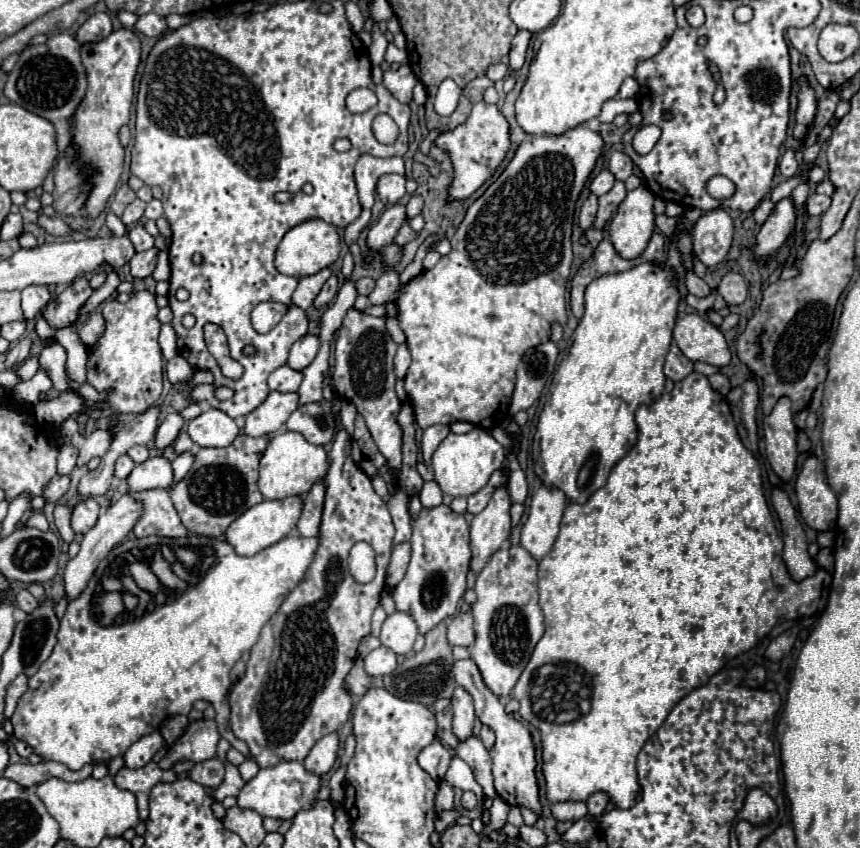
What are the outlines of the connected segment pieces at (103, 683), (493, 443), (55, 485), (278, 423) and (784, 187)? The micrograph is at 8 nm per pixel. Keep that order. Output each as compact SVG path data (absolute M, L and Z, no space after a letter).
M195 534L183 538L183 548L189 548L197 556L191 584L175 598L169 594L169 602L153 612L135 616L123 610L113 624L105 624L103 614L95 610L97 596L93 590L69 602L51 656L41 664L37 674L29 678L27 692L19 698L11 716L13 734L31 746L33 754L41 756L43 762L53 760L65 764L69 770L81 770L85 764L107 764L123 756L139 738L161 728L161 722L171 714L183 712L183 716L187 716L195 700L205 700L215 708L219 734L241 754L249 756L247 744L235 738L229 724L229 690L233 686L229 672L259 640L261 628L305 576L317 550L317 538L287 536L249 558L237 556L233 546L225 540Z
M475 428L467 434L449 434L439 448L435 450L433 458L431 458L431 468L435 474L435 482L439 484L439 488L449 494L449 496L471 496L477 490L481 490L487 482L489 476L499 470L505 462L507 450L485 430Z
M61 474L53 476L53 478L51 478L51 482L47 484L45 492L43 492L45 502L59 502L59 500L63 498L63 494L67 492L69 482L71 482L71 476L61 476Z
M269 392L267 400L245 416L245 434L247 436L267 436L283 428L285 420L297 408L297 394Z
M795 176L795 178L785 180L783 184L779 184L779 188L775 188L775 190L771 192L771 202L773 202L773 204L777 204L781 198L787 198L787 196L791 194L791 190L793 190L801 180L803 180L801 176Z

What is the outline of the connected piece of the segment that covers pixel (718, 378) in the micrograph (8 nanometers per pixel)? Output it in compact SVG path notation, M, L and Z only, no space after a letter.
M717 372L717 374L713 374L713 376L709 376L709 382L711 382L711 386L713 386L713 390L717 390L717 392L721 392L723 396L727 396L727 392L731 390L731 384L729 384L729 378L727 378L725 374L721 374L721 372Z

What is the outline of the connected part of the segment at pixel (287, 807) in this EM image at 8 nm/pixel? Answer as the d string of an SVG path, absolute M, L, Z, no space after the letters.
M279 762L273 768L263 768L259 774L245 784L237 798L239 808L251 808L261 816L277 820L293 820L293 816L305 808L313 808L317 792L321 788L321 776L309 772L301 762Z

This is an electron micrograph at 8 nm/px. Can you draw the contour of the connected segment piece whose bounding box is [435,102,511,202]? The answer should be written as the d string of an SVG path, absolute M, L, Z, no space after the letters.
M477 102L473 104L469 118L455 130L443 132L435 140L435 146L447 152L453 164L453 182L447 192L447 202L461 202L467 200L487 178L491 178L497 166L505 160L505 154L509 152L511 146L509 122L495 104Z

